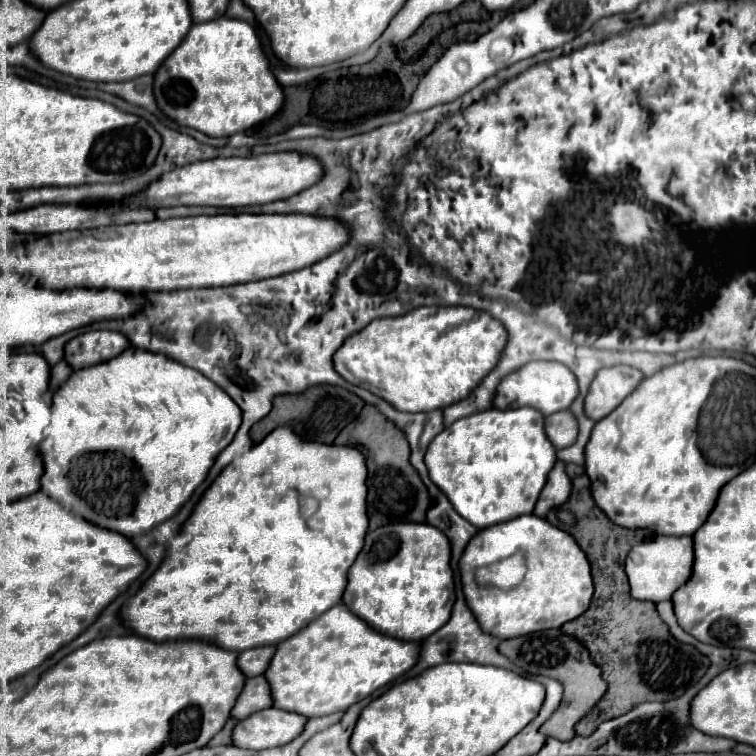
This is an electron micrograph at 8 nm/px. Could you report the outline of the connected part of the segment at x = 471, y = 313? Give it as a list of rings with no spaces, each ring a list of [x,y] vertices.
[[[418,307],[398,317],[374,319],[362,331],[346,339],[334,353],[334,369],[350,383],[366,387],[382,399],[390,399],[400,411],[434,411],[462,401],[498,365],[508,343],[504,325],[490,313],[472,307]]]

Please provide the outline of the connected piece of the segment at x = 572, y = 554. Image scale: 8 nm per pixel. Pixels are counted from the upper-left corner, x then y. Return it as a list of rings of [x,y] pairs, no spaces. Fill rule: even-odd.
[[[520,515],[510,521],[480,529],[478,535],[474,535],[474,539],[470,539],[470,543],[466,545],[460,571],[468,607],[474,611],[480,627],[500,639],[512,639],[544,629],[558,629],[590,607],[590,601],[578,599],[594,595],[594,583],[586,553],[578,547],[570,533],[550,525],[546,519],[540,519],[536,515]],[[518,551],[524,555],[528,567],[518,587],[482,587],[476,581],[474,573],[478,567],[498,563]]]

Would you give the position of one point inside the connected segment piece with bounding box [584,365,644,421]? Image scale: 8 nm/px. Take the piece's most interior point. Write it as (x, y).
(611, 385)

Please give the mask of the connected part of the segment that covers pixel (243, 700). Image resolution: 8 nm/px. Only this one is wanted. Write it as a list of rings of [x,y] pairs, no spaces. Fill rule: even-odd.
[[[264,675],[254,677],[254,679],[246,679],[244,691],[232,711],[232,717],[236,719],[246,719],[252,713],[258,713],[262,709],[272,707],[272,689],[270,683],[266,681]]]

